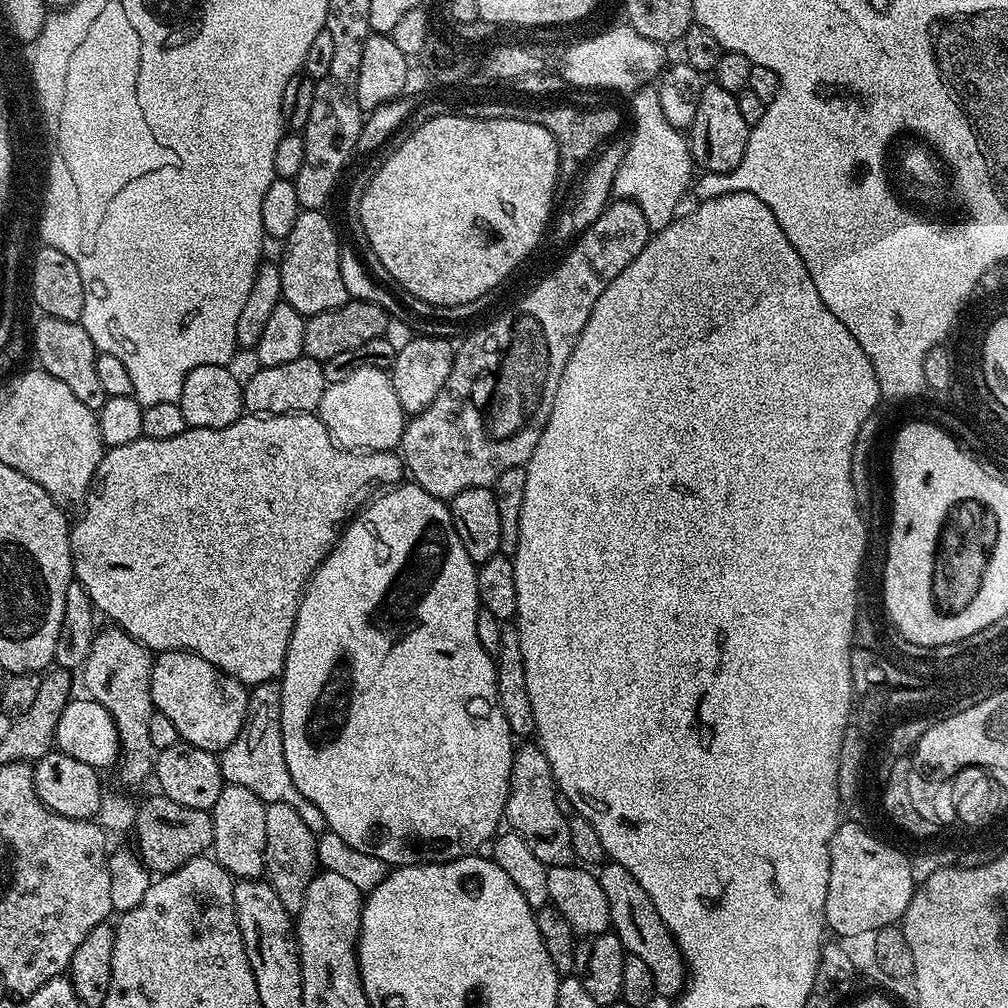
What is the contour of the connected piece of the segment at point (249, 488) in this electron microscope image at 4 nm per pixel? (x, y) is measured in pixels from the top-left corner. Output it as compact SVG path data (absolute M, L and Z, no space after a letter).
M293 412L287 416L245 414L225 428L189 428L178 434L178 438L141 438L126 446L109 448L100 460L92 487L88 489L88 499L79 513L80 521L77 524L75 521L68 533L74 580L82 585L86 594L90 594L92 607L101 617L109 616L115 627L124 629L150 650L157 653L173 650L194 652L245 686L271 684L284 671L286 650L296 625L300 598L316 567L332 553L353 513L363 509L377 490L401 483L405 472L403 459L395 451L363 453L337 446L319 415L311 412Z

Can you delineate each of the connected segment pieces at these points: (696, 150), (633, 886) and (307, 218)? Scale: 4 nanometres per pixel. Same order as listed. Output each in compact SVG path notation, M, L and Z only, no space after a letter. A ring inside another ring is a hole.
M715 82L705 83L700 90L698 106L690 129L690 147L693 161L706 172L729 172L734 170L734 166L738 166L738 162L742 162L742 154L746 154L749 131L750 126L746 122L746 118L742 118L742 113L738 111L736 93L730 90L722 90L722 86L718 86Z
M615 862L605 863L599 869L598 875L602 894L606 894L610 906L611 927L622 942L625 953L642 958L642 962L650 966L650 974L654 974L657 997L672 998L685 991L686 965L680 954L680 947L676 945L676 940L670 934L666 922L662 922L650 894L642 890L638 878L634 878L634 874L626 870L626 866Z
M320 210L301 211L298 222L294 222L294 230L290 230L287 240L283 241L284 257L278 260L283 303L294 306L305 318L322 310L334 310L350 298L346 282L342 282L342 243L336 237L335 226L324 214Z

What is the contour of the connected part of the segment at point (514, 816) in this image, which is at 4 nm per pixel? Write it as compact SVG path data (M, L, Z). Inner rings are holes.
M539 743L521 744L524 745L521 748L519 745L512 757L512 773L504 807L504 820L507 827L517 832L526 842L526 846L534 850L534 858L538 858L543 864L553 868L566 866L573 863L575 852L570 840L569 817L564 816L565 809L562 807L556 780L550 770L550 762ZM560 804L562 809L560 809Z

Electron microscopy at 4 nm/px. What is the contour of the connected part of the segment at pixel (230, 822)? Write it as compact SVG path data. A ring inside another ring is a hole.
M225 783L218 802L210 809L214 838L214 858L233 878L260 878L264 876L266 858L266 805L246 786Z

